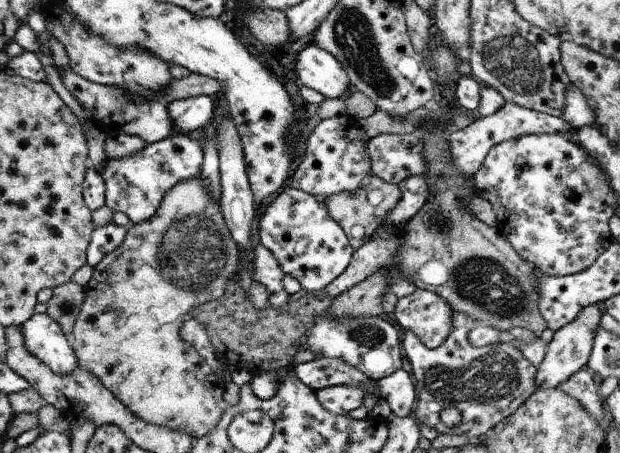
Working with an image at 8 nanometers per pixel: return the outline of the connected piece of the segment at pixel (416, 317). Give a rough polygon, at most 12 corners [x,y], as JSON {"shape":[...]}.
{"shape":[[417,287],[392,319],[429,349],[450,336],[449,303]]}

